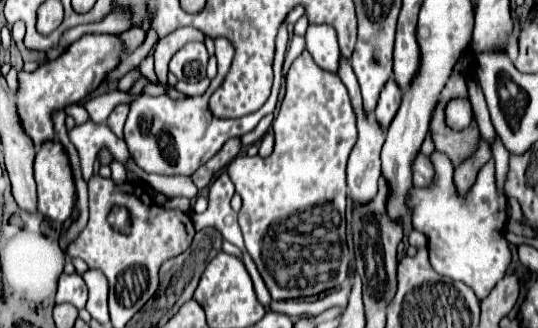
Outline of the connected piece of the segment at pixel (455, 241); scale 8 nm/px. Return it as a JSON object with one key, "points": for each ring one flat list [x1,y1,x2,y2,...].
{"points":[[440,151,430,155,436,181,428,189,412,187,412,201,408,211,412,213,412,227,428,239,428,259,436,273,470,285,476,297,482,301,496,287,496,283,508,273,512,253,506,241,506,195,498,191,494,179,494,161,490,159,478,173,476,185,468,193,458,193,452,173,454,165]]}

